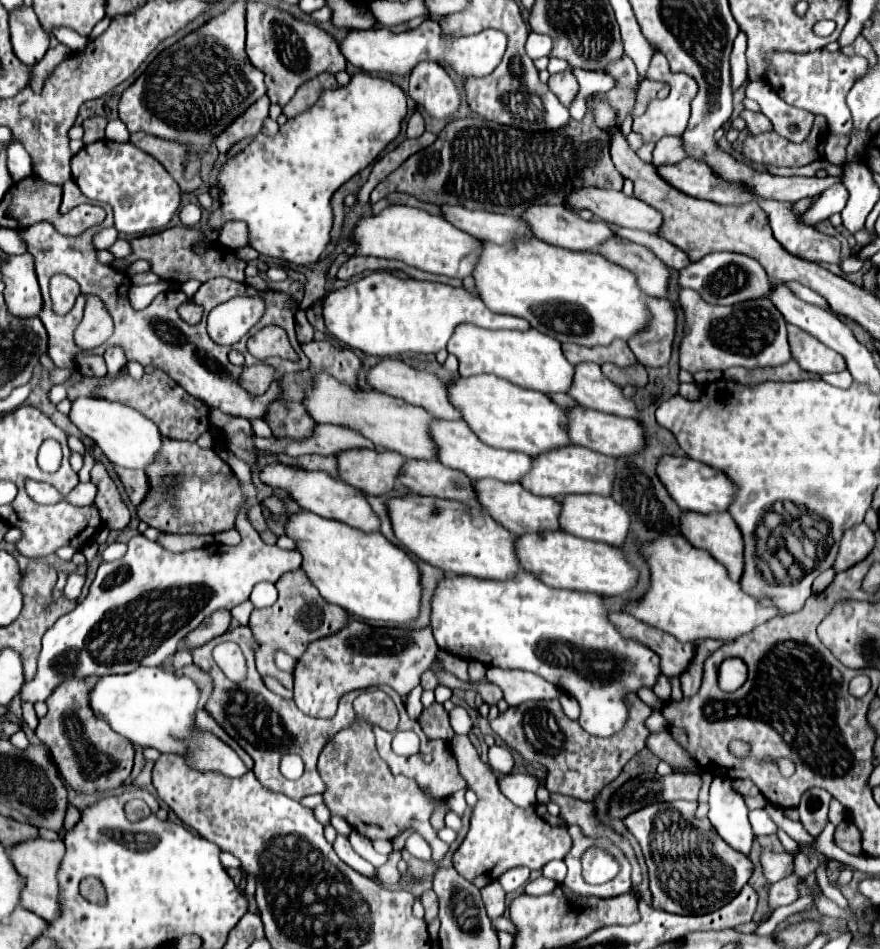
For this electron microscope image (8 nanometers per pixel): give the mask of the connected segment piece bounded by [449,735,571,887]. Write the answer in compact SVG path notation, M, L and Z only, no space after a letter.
M455 735L451 739L451 749L459 763L459 773L465 777L467 787L477 793L477 805L473 809L471 827L465 841L453 855L453 867L467 881L483 887L503 875L513 867L529 867L531 871L543 869L553 859L563 859L571 847L571 837L567 825L561 817L551 817L547 807L541 803L531 805L529 809L515 807L499 789L493 769L481 761L477 749L467 735Z

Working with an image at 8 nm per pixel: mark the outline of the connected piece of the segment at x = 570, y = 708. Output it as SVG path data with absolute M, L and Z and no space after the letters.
M563 693L559 701L561 701L561 707L563 707L565 715L567 715L569 719L575 719L575 721L577 721L577 719L579 719L579 713L581 713L579 703L577 703L571 695L567 695L567 693Z

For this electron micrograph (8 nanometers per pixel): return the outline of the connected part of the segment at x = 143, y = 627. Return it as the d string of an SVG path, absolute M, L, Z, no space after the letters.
M217 453L223 461L227 461L241 481L241 491L243 491L243 509L239 509L236 517L236 528L245 530L242 540L237 547L227 547L227 545L207 545L201 549L191 549L183 553L171 553L163 549L159 543L149 541L145 535L135 535L127 543L127 553L111 563L101 563L97 569L97 577L89 587L89 593L85 599L77 603L77 607L63 615L45 635L43 635L43 649L37 655L37 671L31 679L27 679L21 685L21 701L37 703L45 701L55 685L59 685L65 677L73 675L75 677L105 677L113 673L129 673L135 671L141 665L161 665L167 661L175 649L179 647L179 641L195 627L201 625L205 617L209 617L213 611L227 609L231 611L239 603L247 601L251 595L251 589L259 581L269 581L275 583L283 573L299 569L301 567L301 553L299 551L283 551L279 547L269 547L263 543L259 533L251 525L247 513L257 501L257 489L251 481L251 469L247 463L237 459L235 455L223 457L223 453Z

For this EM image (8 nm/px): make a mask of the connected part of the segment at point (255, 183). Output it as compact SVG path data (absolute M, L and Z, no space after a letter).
M369 73L353 75L347 87L323 93L315 107L289 119L283 127L279 127L279 133L273 139L259 133L245 151L227 161L219 173L221 209L209 215L209 225L219 229L229 219L245 221L249 225L249 245L261 255L285 259L295 265L317 263L331 241L333 191L365 169L381 153L381 149L399 135L405 113L405 93L397 85Z

